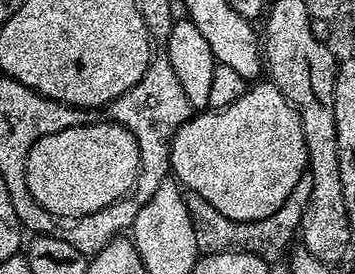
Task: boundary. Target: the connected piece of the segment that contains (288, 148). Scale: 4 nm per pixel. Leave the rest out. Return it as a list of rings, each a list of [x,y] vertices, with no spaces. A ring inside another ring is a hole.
[[[255,82],[248,87],[245,94],[241,94],[241,98],[237,98],[237,102],[233,102],[227,108],[218,110],[203,110],[198,114],[192,115],[190,120],[181,126],[181,130],[177,130],[177,134],[171,143],[171,172],[174,179],[187,192],[196,192],[201,194],[201,198],[205,198],[205,202],[209,202],[209,206],[213,206],[221,214],[225,214],[225,218],[233,218],[234,220],[260,220],[261,218],[269,218],[269,214],[273,214],[286,200],[289,194],[297,186],[297,182],[301,178],[301,174],[307,171],[307,151],[305,150],[305,134],[301,134],[301,122],[299,114],[288,100],[283,97],[281,90],[270,82],[259,84]]]

